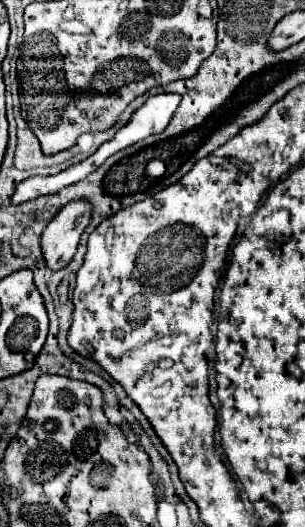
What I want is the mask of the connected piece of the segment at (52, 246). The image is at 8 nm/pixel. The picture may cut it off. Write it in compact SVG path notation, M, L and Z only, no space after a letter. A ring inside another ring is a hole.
M78 199L62 207L60 213L56 213L54 219L46 225L40 237L40 247L44 263L50 271L60 271L72 261L78 247L78 239L88 223L90 205Z

